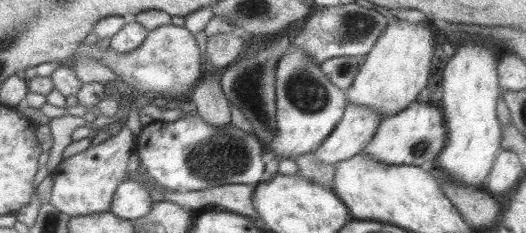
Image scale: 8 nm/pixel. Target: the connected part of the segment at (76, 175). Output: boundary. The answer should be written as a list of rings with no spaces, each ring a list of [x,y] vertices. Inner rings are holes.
[[[125,126],[99,145],[89,145],[83,151],[64,159],[51,173],[54,179],[51,205],[70,216],[110,211],[115,190],[129,177],[129,160],[135,153],[135,145],[134,133]]]

